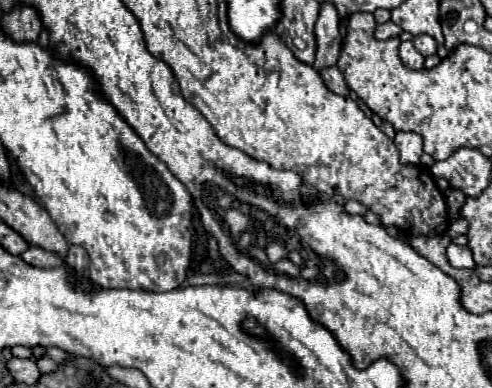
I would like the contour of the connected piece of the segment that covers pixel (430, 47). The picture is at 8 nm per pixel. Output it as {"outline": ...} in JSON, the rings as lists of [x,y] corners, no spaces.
{"outline":[[[420,34],[414,38],[414,46],[422,56],[436,54],[436,40],[430,34]]]}

